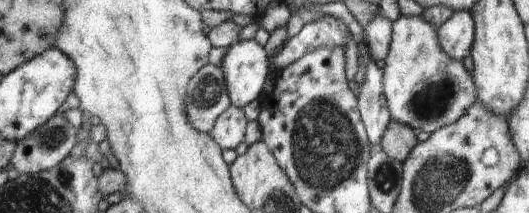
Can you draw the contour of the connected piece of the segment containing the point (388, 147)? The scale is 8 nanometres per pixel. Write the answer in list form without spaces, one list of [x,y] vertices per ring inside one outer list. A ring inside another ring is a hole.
[[[393,120],[382,140],[381,150],[394,161],[403,163],[418,145],[416,136],[417,132]]]

